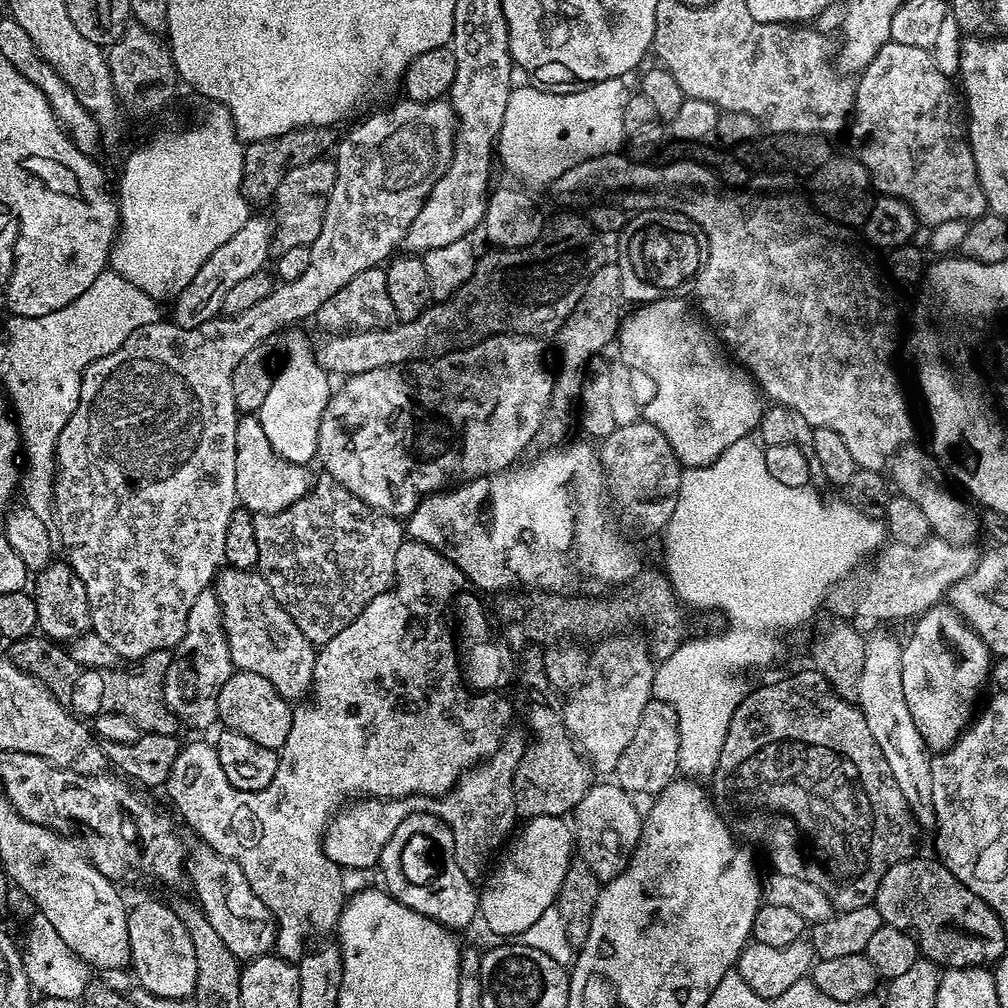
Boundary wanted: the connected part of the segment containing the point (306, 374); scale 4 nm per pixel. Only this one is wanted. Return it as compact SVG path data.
M292 344L288 348L288 357L284 365L273 375L272 385L266 393L266 402L262 402L258 419L266 442L290 464L311 465L316 460L316 442L322 410L330 395L328 388L329 373L325 372L321 361L304 344Z

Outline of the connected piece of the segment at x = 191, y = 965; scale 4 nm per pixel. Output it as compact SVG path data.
M144 900L137 908L128 908L128 933L130 934L130 969L136 980L156 1000L187 1000L196 991L198 982L198 958L194 958L194 946L190 934L171 906L159 904L156 900Z

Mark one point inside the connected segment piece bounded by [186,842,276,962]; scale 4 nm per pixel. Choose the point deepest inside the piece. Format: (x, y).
(242, 920)

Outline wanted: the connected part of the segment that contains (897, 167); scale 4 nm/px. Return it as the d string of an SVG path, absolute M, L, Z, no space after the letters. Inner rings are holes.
M893 40L884 44L878 54L874 54L872 61L862 69L859 76L850 133L852 144L856 147L855 159L861 160L866 166L875 191L885 196L903 197L928 226L951 220L969 221L985 215L989 211L988 199L982 190L968 141L966 108L953 77L938 70L934 58L930 58L926 50L918 50L918 46L906 46Z

